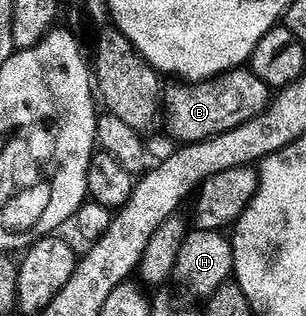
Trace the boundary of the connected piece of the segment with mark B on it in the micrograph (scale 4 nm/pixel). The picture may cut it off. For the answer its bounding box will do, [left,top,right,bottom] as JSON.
[162,67,273,143]

